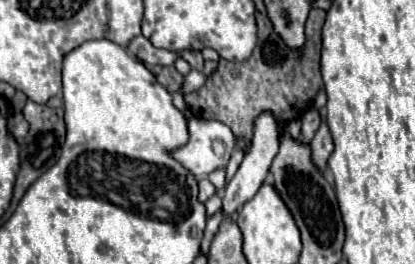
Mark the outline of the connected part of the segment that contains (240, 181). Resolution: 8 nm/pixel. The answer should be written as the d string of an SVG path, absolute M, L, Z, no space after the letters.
M263 113L255 121L255 135L251 141L251 149L245 153L243 163L239 165L239 171L235 173L235 177L225 187L225 195L223 195L223 213L225 215L233 215L249 199L253 199L253 195L259 191L259 187L263 185L263 181L269 173L269 165L271 165L271 159L275 157L277 149L279 149L279 125L275 123L275 117L271 113Z

